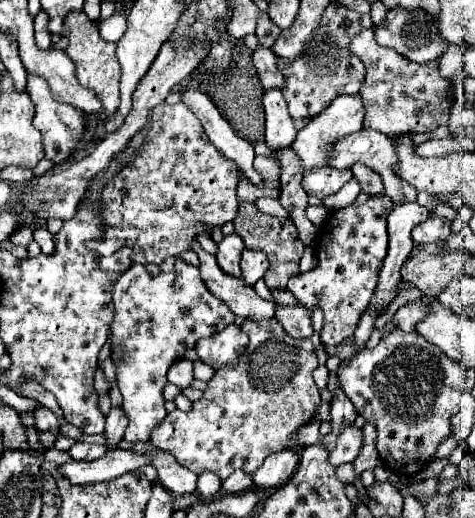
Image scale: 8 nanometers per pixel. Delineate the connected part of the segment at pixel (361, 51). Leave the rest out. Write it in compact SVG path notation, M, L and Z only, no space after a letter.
M366 29L354 37L350 53L366 65L366 81L360 89L366 105L366 129L396 137L404 133L426 133L438 129L440 125L448 125L452 113L452 99L448 93L450 81L440 75L438 61L414 63L394 49L378 45L372 29Z

